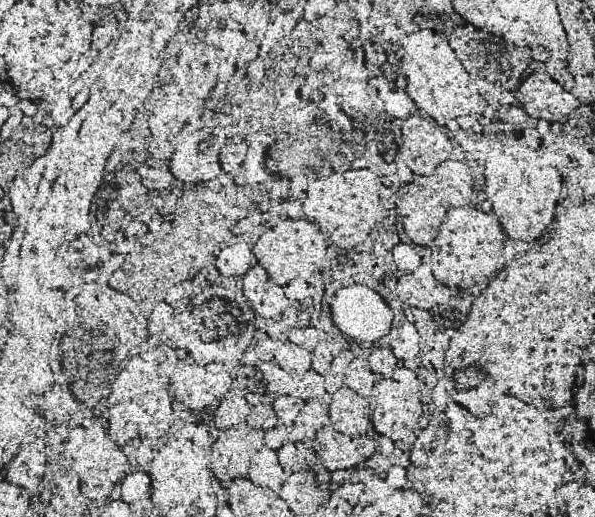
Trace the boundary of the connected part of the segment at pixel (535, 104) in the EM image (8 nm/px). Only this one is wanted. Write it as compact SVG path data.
M532 71L520 83L520 103L528 117L554 121L572 111L578 101L544 71Z

